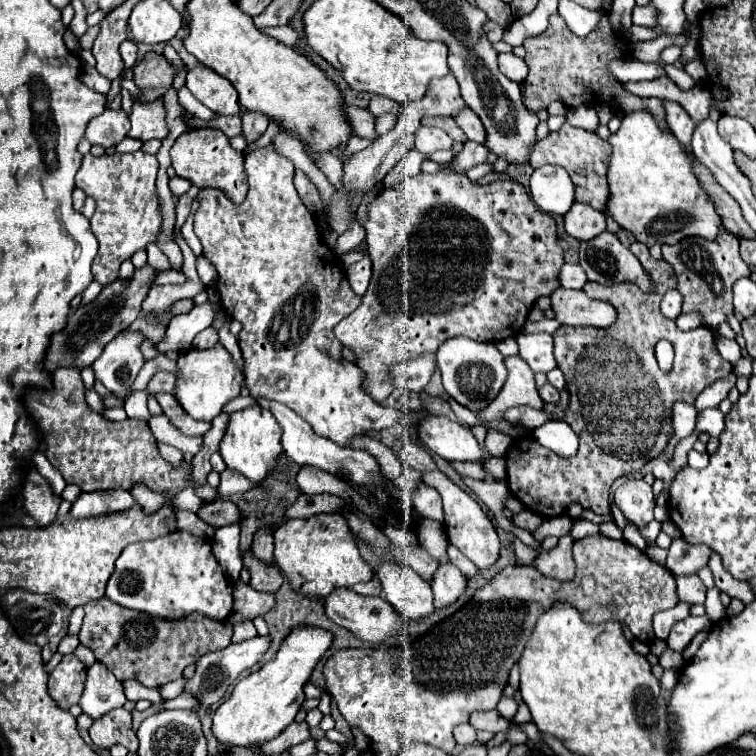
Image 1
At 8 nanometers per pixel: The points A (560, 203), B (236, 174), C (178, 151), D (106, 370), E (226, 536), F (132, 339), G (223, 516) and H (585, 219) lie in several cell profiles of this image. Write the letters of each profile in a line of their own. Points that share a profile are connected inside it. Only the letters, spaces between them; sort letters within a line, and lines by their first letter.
A
B C
D F
E
G
H

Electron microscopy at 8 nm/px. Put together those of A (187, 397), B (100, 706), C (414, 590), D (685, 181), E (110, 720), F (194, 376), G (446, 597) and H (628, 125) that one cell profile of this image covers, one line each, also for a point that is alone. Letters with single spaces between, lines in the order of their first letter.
A F
B
C
D H
E
G

